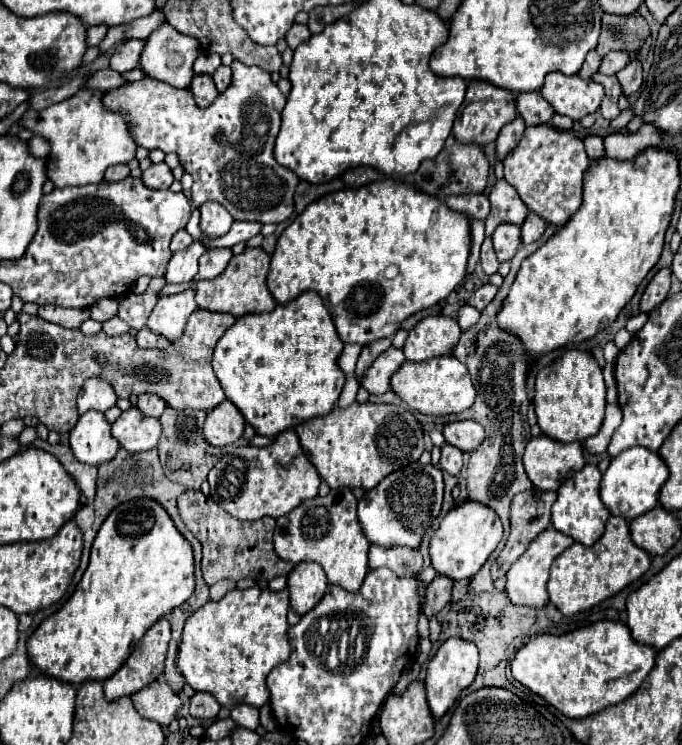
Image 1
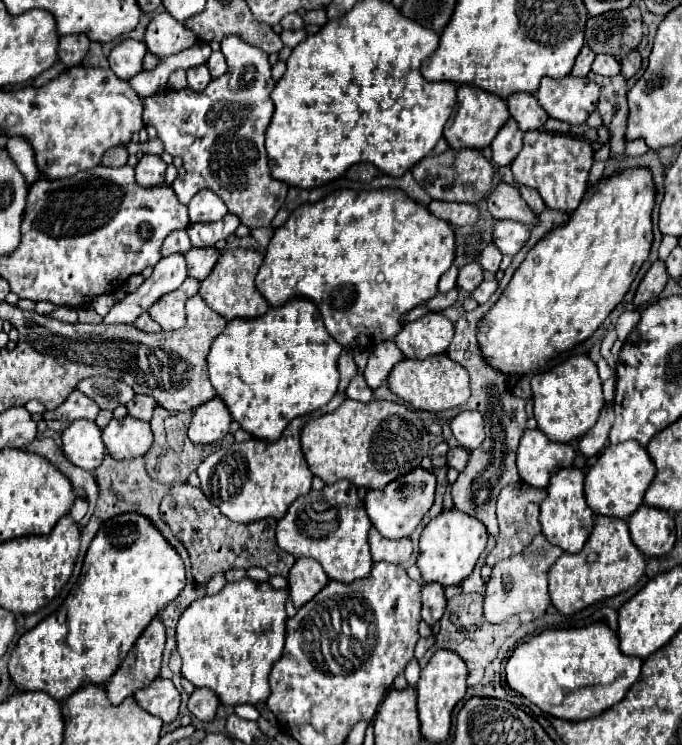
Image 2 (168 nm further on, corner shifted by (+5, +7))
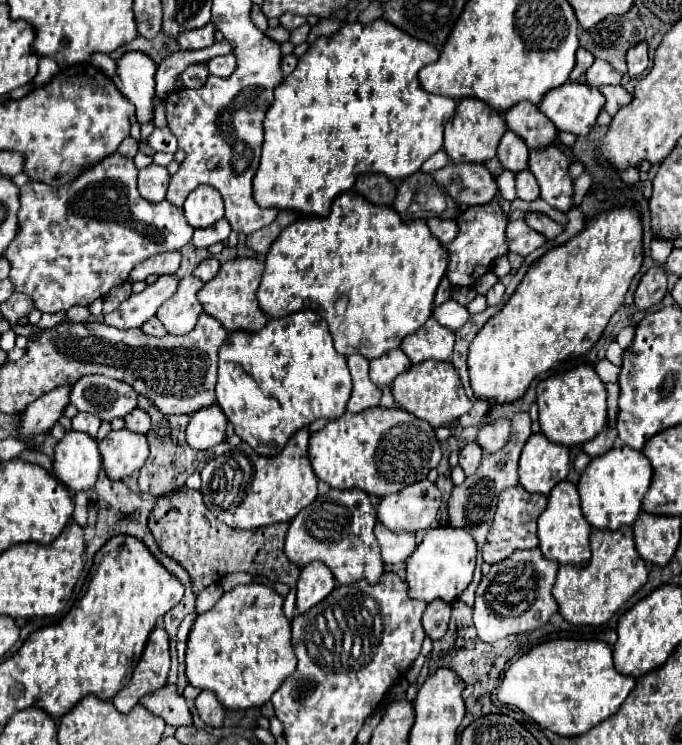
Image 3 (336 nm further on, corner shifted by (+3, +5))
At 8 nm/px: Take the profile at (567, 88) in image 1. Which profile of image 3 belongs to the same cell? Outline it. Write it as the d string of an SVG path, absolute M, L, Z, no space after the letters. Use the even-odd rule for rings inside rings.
M566 82L550 90L540 102L540 112L546 114L560 132L588 136L604 106L604 96L598 88Z

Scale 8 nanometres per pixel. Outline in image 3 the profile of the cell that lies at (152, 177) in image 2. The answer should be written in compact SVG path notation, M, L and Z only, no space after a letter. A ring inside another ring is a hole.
M150 164L138 172L138 192L148 202L160 202L166 196L170 174L164 166Z

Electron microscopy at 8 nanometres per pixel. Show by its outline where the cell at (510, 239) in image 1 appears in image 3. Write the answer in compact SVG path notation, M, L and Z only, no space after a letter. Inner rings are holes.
M510 220L506 228L506 238L508 238L510 252L522 256L528 256L530 252L534 252L546 242L546 238L540 232L532 230L524 220Z

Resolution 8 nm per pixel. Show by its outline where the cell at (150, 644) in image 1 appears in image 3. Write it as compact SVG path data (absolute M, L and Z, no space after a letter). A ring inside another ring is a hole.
M156 626L154 632L148 638L148 644L144 648L144 654L134 668L132 680L120 690L112 704L118 708L118 712L128 714L142 696L162 688L168 680L170 672L170 640L168 632L162 626Z

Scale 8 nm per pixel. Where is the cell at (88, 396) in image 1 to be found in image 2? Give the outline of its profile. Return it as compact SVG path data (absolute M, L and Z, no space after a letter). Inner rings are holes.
M74 390L68 400L62 404L62 408L58 408L58 412L44 412L44 420L66 420L66 422L74 422L78 418L86 418L86 420L94 420L98 416L100 408L98 404L94 404L94 400L90 400L84 392Z

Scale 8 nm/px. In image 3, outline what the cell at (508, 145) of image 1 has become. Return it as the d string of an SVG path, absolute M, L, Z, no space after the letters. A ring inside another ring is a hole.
M508 130L498 144L500 164L512 172L520 172L528 168L528 156L530 156L528 146L524 146L524 142L520 142L520 138L516 138L516 134Z

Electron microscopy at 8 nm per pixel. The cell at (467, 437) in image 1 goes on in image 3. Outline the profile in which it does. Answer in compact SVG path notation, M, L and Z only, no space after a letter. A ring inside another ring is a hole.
M498 418L496 422L484 426L480 432L478 432L478 438L476 442L482 446L484 452L498 452L506 446L506 442L510 440L510 434L512 434L512 428L510 428L510 420L508 418Z

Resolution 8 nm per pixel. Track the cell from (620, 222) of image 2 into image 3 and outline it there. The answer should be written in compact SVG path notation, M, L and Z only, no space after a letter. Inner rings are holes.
M624 206L612 208L612 212L588 222L586 230L582 230L576 238L564 246L552 248L538 262L534 262L500 314L492 316L472 340L468 354L468 374L474 396L478 400L492 400L494 404L514 402L526 394L530 382L538 374L554 368L568 356L586 354L602 336L612 314L622 306L624 294L642 266L642 256L640 214L634 206Z

